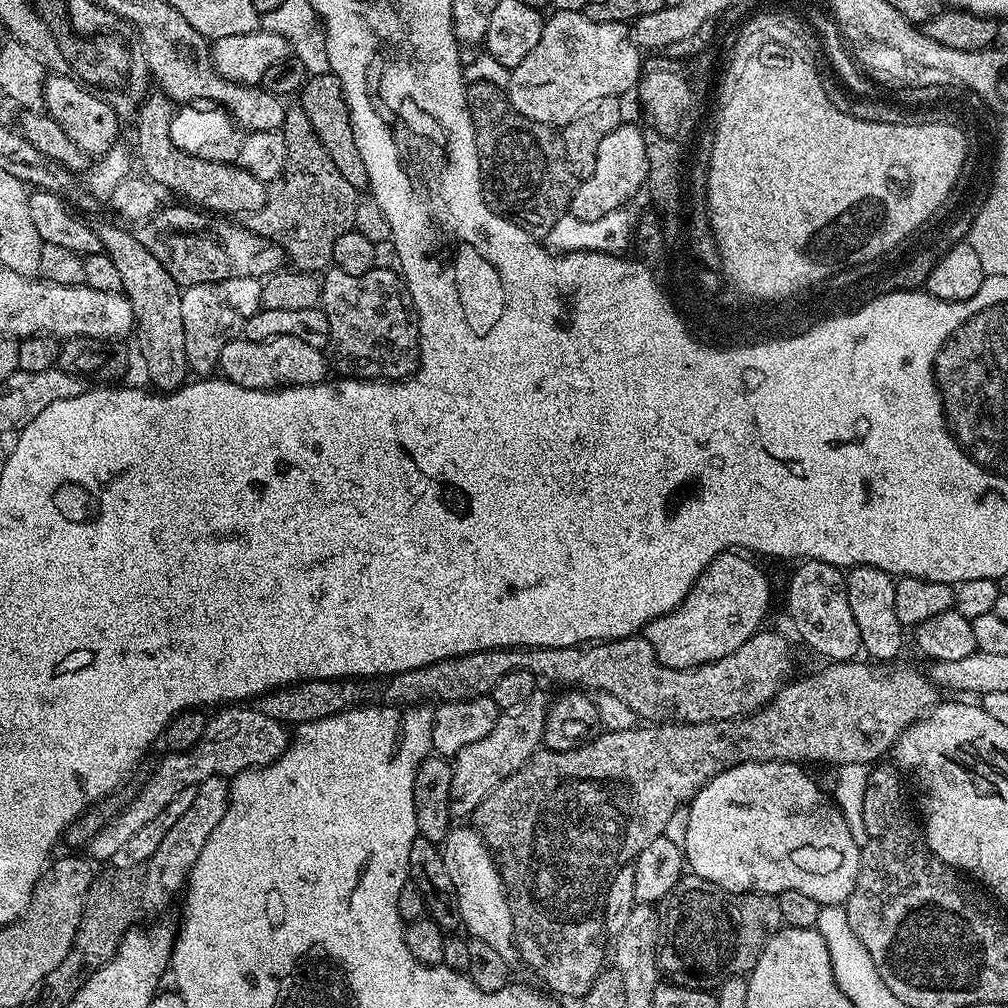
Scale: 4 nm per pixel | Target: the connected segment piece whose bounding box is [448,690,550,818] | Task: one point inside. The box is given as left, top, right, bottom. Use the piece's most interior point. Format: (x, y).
(478, 769)

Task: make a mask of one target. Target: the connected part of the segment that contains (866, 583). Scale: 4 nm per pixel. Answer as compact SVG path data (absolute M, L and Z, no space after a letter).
M857 564L846 572L846 594L850 598L850 610L854 610L854 622L858 622L860 631L860 647L869 652L876 662L892 662L904 648L905 625L900 623L894 610L894 590L896 580L886 570L878 570L874 566Z

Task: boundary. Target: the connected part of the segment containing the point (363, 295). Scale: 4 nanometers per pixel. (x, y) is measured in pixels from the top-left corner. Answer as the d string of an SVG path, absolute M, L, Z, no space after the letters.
M377 266L366 274L346 274L329 267L322 276L319 307L330 322L330 364L341 377L407 380L419 368L420 321L399 271Z

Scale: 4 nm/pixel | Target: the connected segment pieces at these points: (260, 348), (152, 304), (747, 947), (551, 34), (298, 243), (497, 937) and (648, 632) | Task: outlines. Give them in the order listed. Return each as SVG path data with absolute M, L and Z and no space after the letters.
M279 336L262 342L237 338L222 346L218 365L223 379L250 390L292 388L296 384L320 384L330 372L330 364L321 349L302 342L302 338Z
M104 220L95 225L100 247L117 267L122 280L121 291L131 302L134 317L134 337L144 364L149 384L160 393L173 392L186 381L189 373L185 350L185 330L182 327L181 286L166 272L158 259L142 246L135 231L127 232L116 224Z
M685 874L680 877L680 880L674 886L674 890L670 890L670 894L666 894L666 898L660 901L656 908L656 913L660 919L658 967L661 973L663 973L671 983L682 986L683 988L702 988L705 990L715 989L723 980L729 980L735 976L747 977L748 973L752 971L752 967L758 962L758 958L762 954L766 942L775 932L779 932L784 924L782 910L778 910L778 902L776 901L775 895L765 894L763 892L727 892L726 889L720 887L719 884L710 882L706 878L698 878L691 874Z
M559 10L553 11L553 16L550 15L544 21L544 29L542 30L542 38L538 38L538 46L534 46L534 50L530 50L530 54L526 54L526 58L522 58L522 62L518 62L518 66L511 69L511 76L509 78L509 84L506 87L506 95L510 103L512 103L512 108L518 110L518 114L522 114L526 118L530 118L534 122L542 122L543 124L550 124L553 126L563 126L568 124L572 119L577 116L582 109L586 106L590 106L590 102L598 102L598 98L606 98L607 96L615 96L617 98L623 97L623 92L631 93L635 89L636 85L640 83L640 74L642 71L642 52L638 47L635 39L630 35L630 28L628 24L615 24L614 22L594 22L590 18L586 18L583 12L561 12Z
M293 106L285 111L282 131L288 142L286 166L280 179L271 185L268 201L251 213L250 228L268 243L280 247L299 271L319 273L332 264L334 242L353 231L358 190L334 166L334 158L330 158L318 134L314 134L304 108Z
M453 826L444 839L442 851L450 882L454 882L456 905L460 911L463 931L473 940L486 942L486 946L498 950L502 958L509 962L517 959L516 931L512 917L512 905L504 890L504 879L500 877L500 867L492 857L492 849L482 839L475 827L459 828Z
M736 550L723 552L706 566L706 570L696 579L696 587L688 593L681 604L662 618L651 620L642 630L644 639L650 642L658 662L671 668L697 668L709 664L728 654L734 654L742 642L761 631L764 615L768 612L768 603L772 600L772 588L764 577L764 572L755 564L755 559Z

